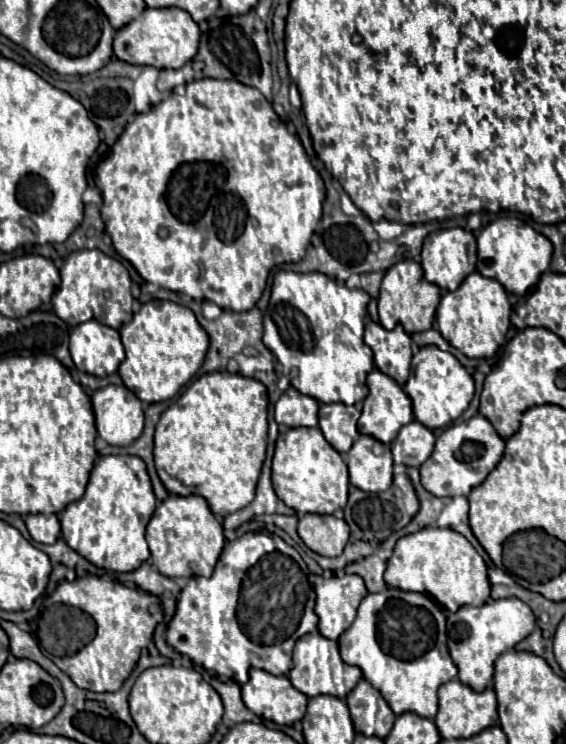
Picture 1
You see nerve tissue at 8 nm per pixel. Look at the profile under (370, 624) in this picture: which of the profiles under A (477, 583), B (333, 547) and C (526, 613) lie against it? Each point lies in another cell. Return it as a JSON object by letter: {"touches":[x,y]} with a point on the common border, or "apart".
{"A":{"touches":[421,594]},"B":"apart","C":{"touches":[447,647]}}

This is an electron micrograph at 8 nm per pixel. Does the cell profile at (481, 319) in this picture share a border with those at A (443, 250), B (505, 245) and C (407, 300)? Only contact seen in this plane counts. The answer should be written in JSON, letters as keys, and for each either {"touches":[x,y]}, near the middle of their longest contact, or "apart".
{"A":{"touches":[460,284]},"B":{"touches":[495,280]},"C":{"touches":[436,309]}}

